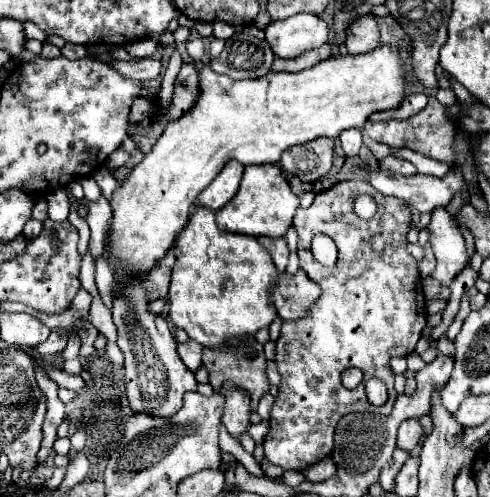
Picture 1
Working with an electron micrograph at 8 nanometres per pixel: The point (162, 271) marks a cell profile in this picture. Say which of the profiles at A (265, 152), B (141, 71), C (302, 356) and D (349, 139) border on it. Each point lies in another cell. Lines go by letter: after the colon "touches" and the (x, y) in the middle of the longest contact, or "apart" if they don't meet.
A: touches (156, 265)
B: apart
C: apart
D: apart

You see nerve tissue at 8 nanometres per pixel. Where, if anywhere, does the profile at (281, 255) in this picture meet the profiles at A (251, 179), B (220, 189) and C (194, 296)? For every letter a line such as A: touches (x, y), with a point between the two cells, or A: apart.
A: touches (269, 236)
B: apart
C: touches (267, 253)

